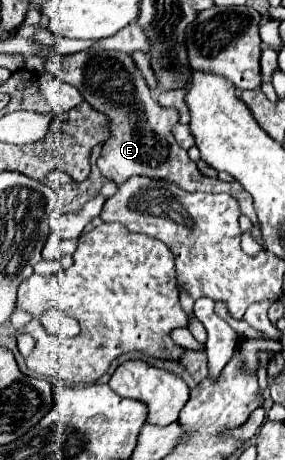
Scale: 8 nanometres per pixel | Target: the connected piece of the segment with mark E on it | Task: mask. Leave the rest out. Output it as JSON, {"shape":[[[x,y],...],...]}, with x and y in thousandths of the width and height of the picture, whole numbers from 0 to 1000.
{"shape":[[[312,107],[249,120],[186,120],[158,128],[158,154],[200,167],[207,176],[256,185],[333,241],[375,254],[389,293],[361,311],[354,337],[340,346],[340,363],[375,389],[425,402],[467,380],[502,380],[607,393],[649,415],[804,420],[839,437],[846,463],[860,463],[881,476],[888,520],[916,524],[916,502],[888,454],[888,428],[832,393],[789,398],[754,385],[719,385],[698,376],[691,359],[663,346],[656,328],[635,324],[600,293],[600,276],[628,263],[628,241],[600,233],[565,233],[544,220],[509,172],[481,159],[474,133],[446,115]]]}

